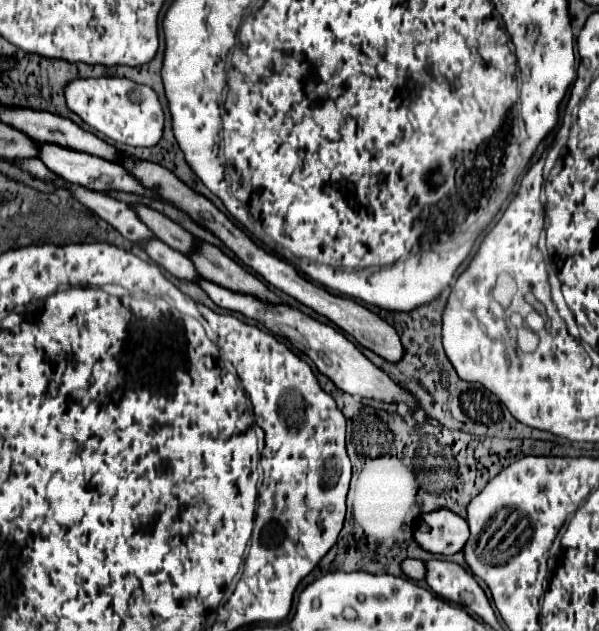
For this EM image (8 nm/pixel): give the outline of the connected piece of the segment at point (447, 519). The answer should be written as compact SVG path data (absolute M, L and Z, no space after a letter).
M448 509L426 513L414 525L414 539L430 553L454 555L464 549L468 537L468 523Z

